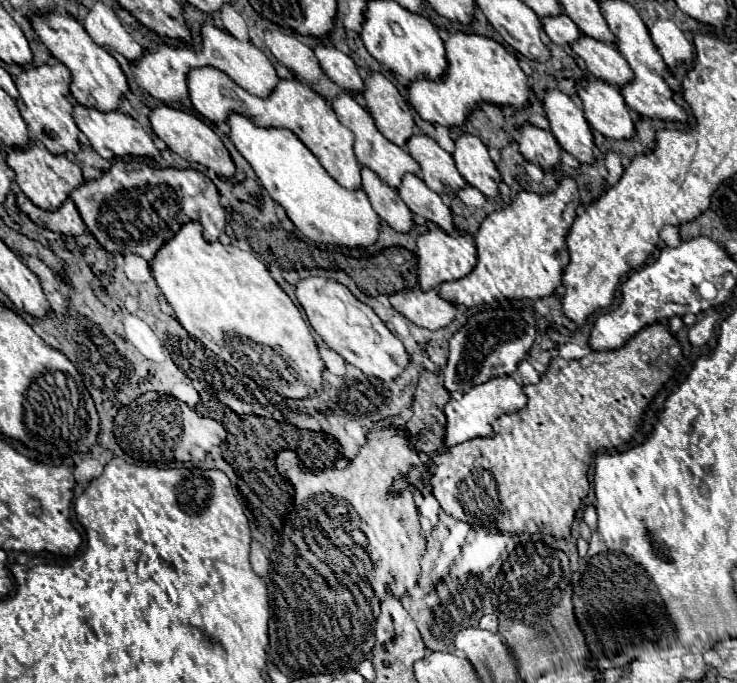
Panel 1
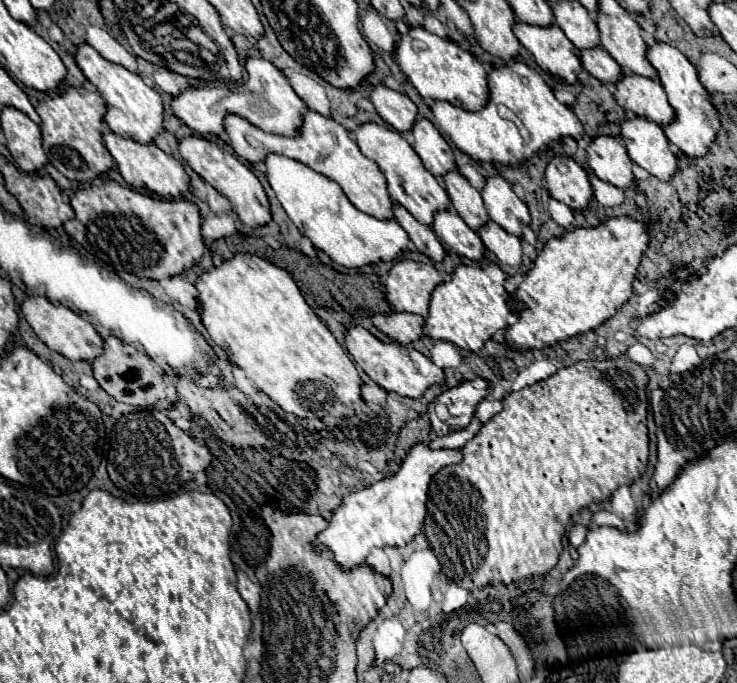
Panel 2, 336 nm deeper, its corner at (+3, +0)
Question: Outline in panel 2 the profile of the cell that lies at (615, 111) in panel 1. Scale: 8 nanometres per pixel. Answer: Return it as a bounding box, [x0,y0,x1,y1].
[621,115,675,181]

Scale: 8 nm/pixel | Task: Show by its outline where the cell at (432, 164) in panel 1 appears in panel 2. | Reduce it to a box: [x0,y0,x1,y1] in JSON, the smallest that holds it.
[443,171,489,231]

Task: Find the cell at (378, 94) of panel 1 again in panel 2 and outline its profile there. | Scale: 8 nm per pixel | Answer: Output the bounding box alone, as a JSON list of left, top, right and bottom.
[413,119,455,177]

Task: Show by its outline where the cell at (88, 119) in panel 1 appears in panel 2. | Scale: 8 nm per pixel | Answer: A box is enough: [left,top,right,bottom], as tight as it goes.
[103,131,189,199]

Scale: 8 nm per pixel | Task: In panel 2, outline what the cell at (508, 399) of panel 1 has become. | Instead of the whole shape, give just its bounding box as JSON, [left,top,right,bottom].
[317,443,463,567]

